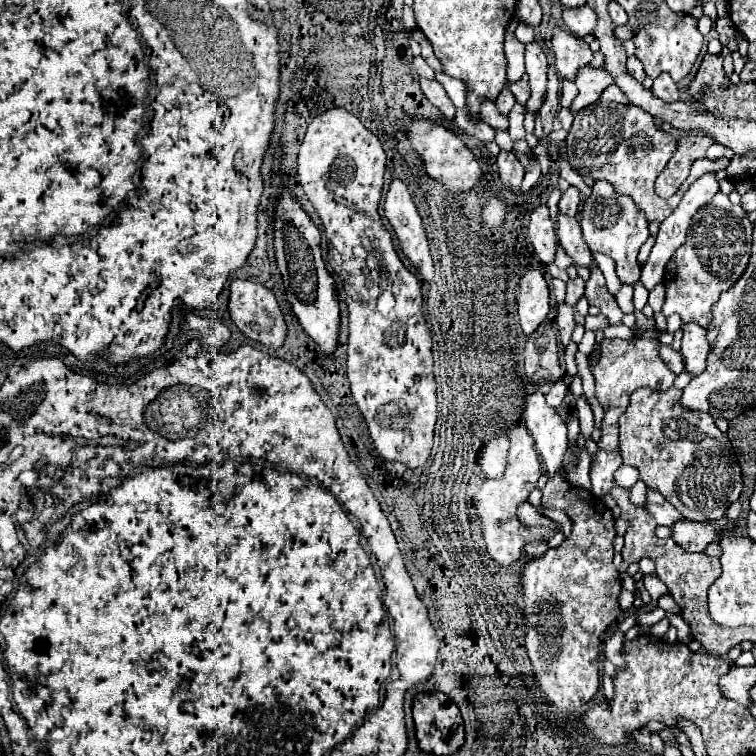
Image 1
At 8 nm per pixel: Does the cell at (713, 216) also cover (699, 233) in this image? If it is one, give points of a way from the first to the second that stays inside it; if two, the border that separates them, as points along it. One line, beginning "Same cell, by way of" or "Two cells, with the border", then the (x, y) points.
Same cell, by way of (708, 228)

